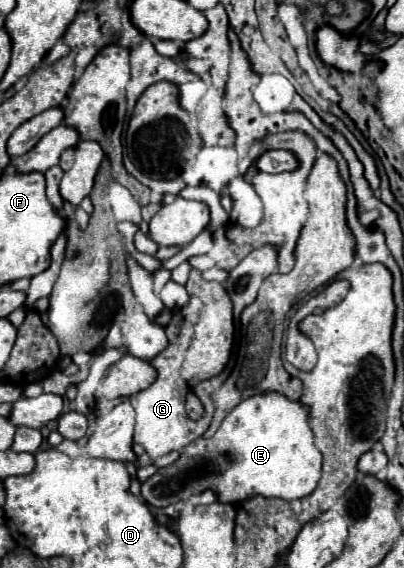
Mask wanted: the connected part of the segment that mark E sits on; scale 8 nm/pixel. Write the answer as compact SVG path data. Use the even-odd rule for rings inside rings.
M263 391L239 403L211 439L195 439L181 451L181 457L173 465L149 477L141 485L141 497L155 509L163 509L203 489L217 491L223 503L243 503L255 495L293 501L307 497L317 487L321 463L323 455L315 447L307 405L291 401L279 391ZM163 483L169 487L177 483L183 489L161 489Z

